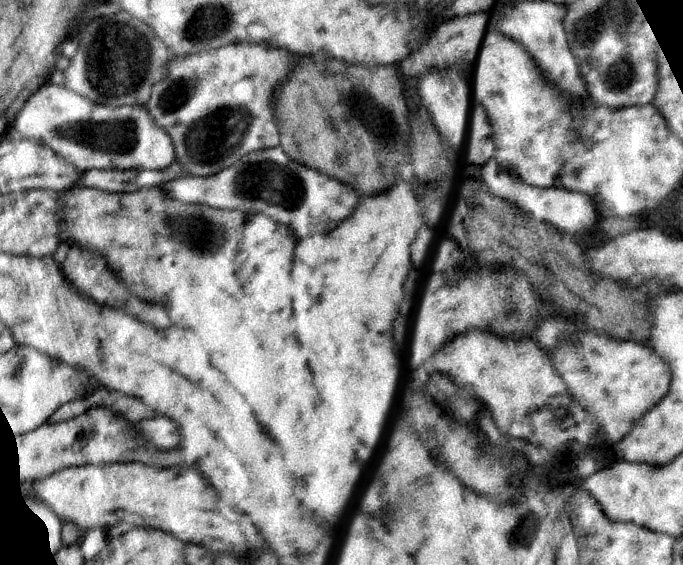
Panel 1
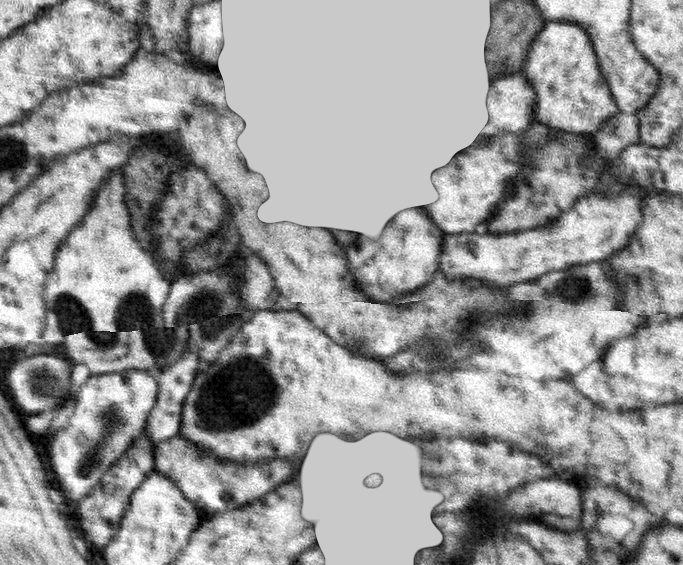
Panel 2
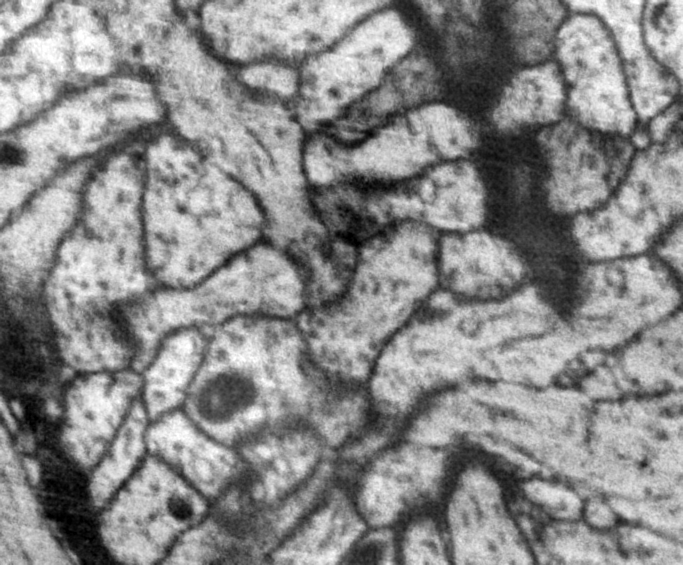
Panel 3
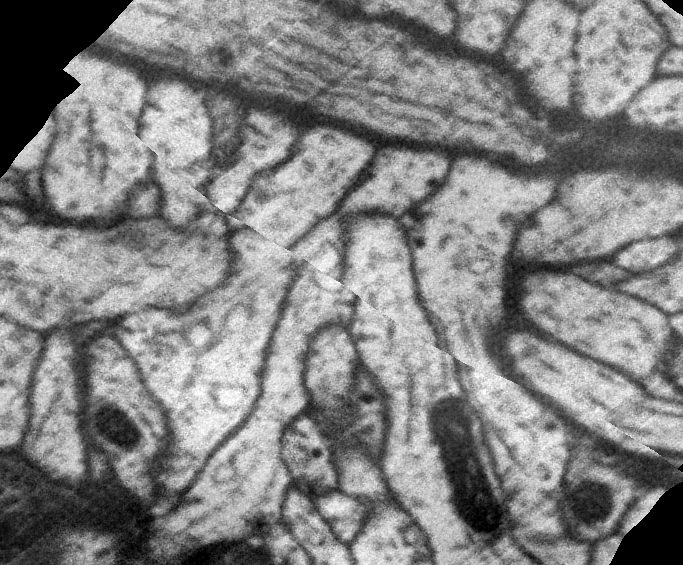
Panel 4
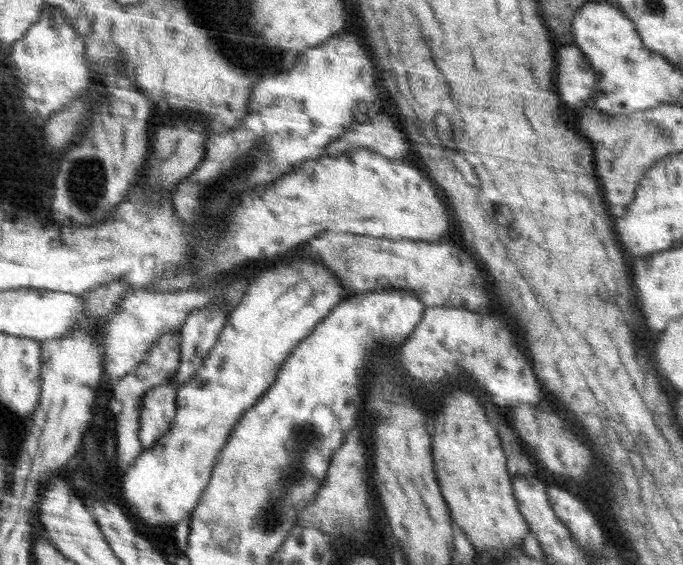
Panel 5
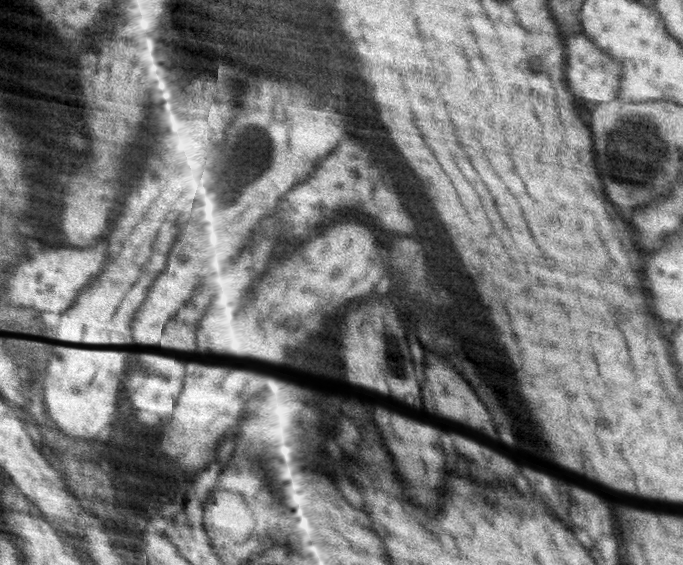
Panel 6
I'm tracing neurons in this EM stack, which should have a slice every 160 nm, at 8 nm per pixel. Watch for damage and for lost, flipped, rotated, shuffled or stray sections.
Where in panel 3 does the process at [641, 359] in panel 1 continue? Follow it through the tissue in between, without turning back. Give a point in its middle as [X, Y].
[598, 98]

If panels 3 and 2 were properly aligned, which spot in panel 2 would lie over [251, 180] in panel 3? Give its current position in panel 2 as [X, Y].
[239, 180]

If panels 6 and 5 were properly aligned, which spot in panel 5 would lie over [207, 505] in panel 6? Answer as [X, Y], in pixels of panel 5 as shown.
[200, 524]

